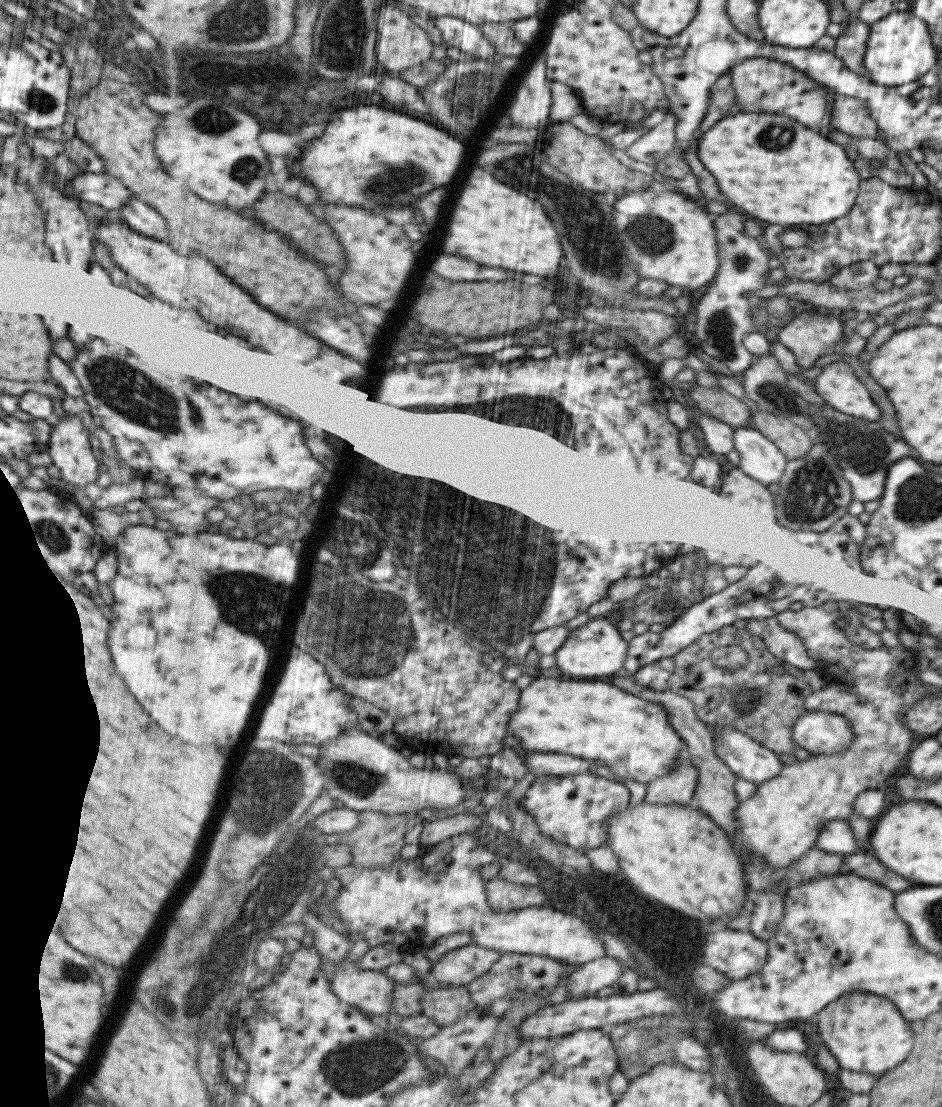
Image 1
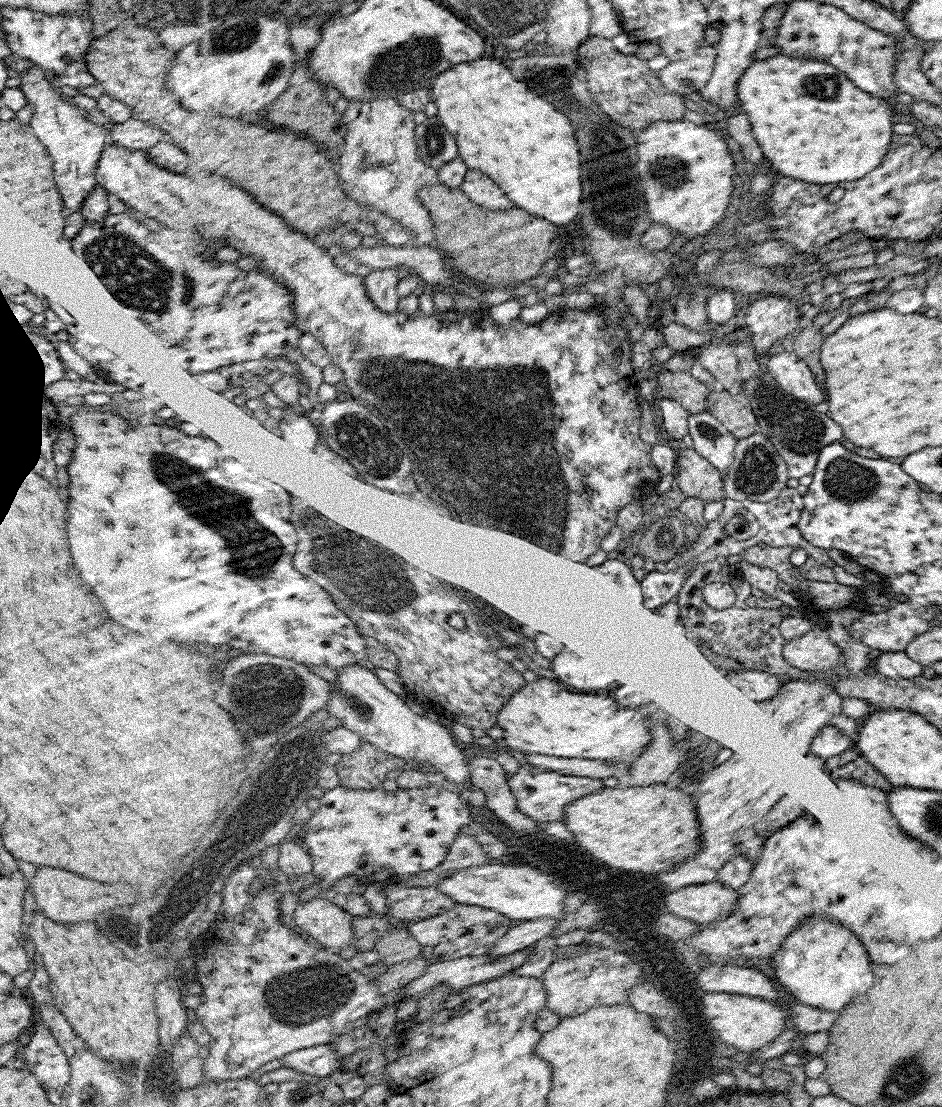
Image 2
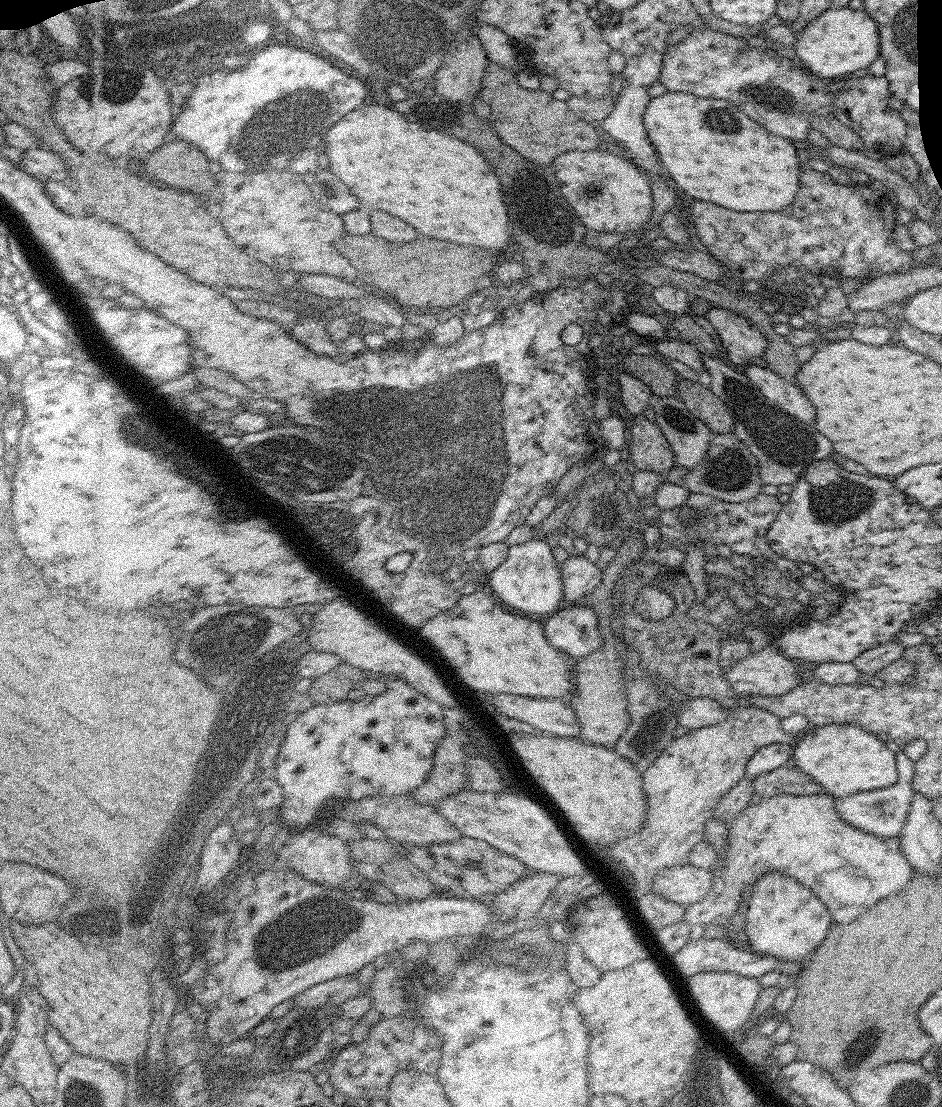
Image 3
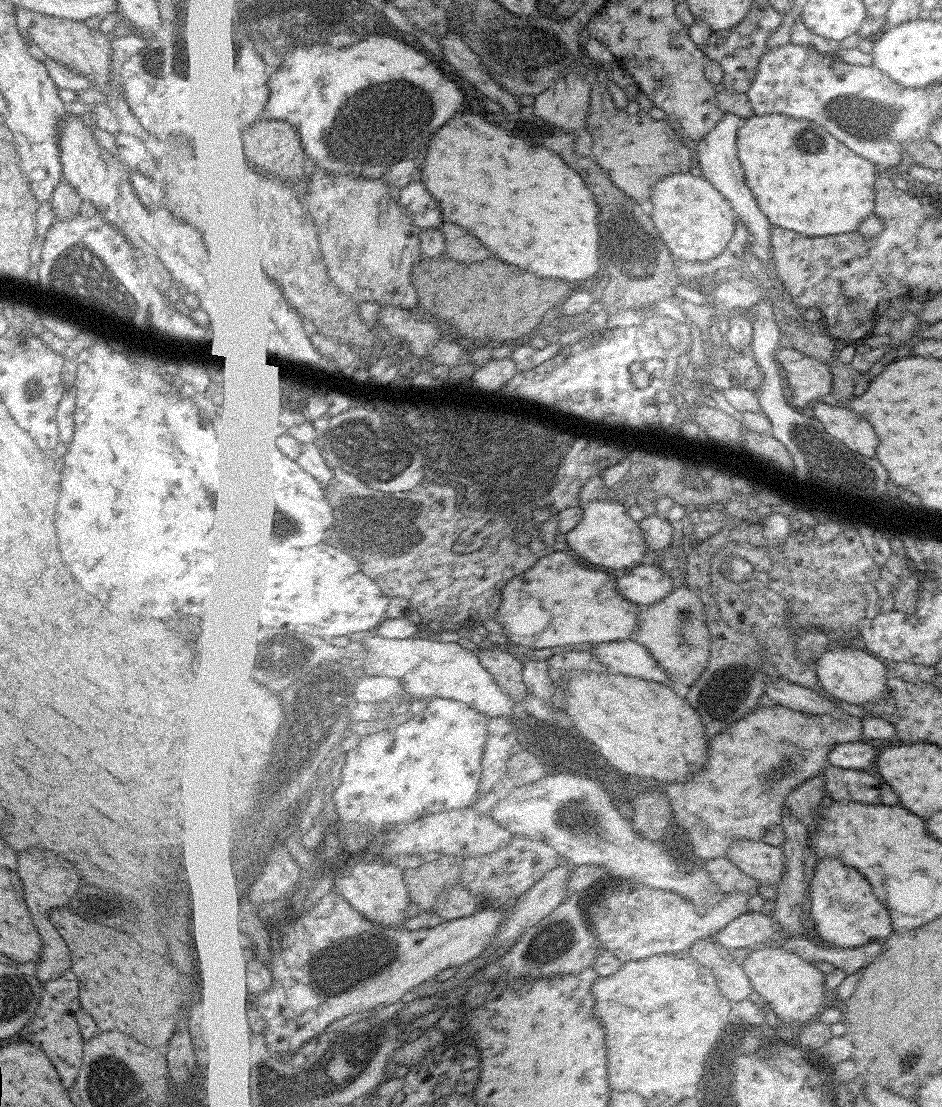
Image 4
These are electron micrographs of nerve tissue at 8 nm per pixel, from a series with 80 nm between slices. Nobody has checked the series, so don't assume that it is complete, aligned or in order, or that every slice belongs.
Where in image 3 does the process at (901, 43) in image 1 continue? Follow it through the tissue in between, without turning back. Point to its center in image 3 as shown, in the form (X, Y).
(840, 45)

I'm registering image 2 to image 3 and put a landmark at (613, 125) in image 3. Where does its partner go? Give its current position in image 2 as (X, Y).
(710, 93)

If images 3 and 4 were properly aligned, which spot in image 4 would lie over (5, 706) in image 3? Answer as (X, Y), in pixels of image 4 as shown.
(24, 703)

